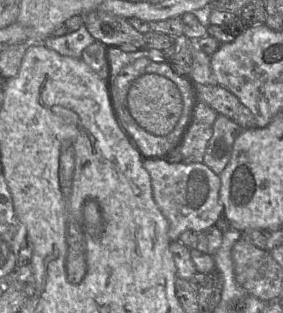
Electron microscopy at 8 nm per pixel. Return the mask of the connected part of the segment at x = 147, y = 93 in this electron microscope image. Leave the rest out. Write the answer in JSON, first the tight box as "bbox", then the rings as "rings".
{"bbox":[127,74,183,136],"rings":[[[143,74],[136,78],[127,94],[130,115],[150,134],[165,136],[176,126],[183,110],[183,100],[178,87],[159,74]]]}

